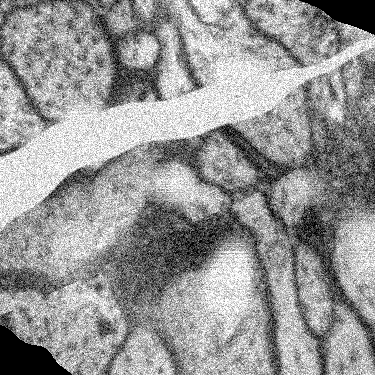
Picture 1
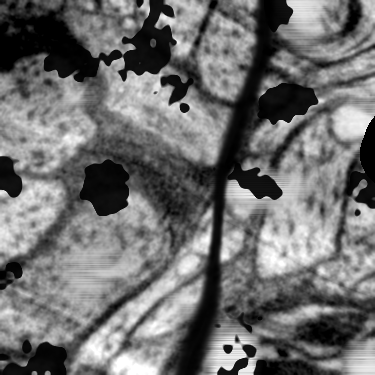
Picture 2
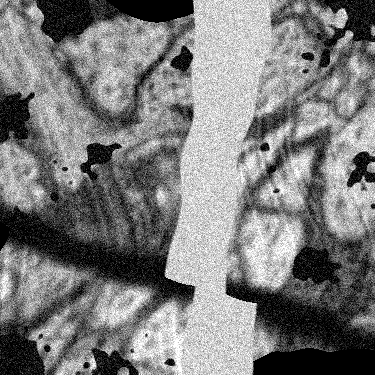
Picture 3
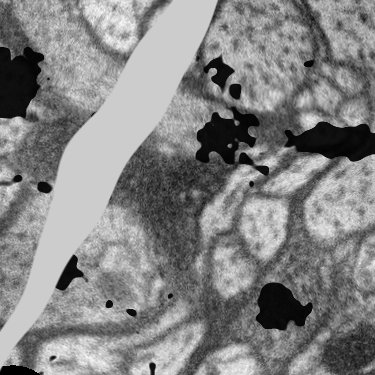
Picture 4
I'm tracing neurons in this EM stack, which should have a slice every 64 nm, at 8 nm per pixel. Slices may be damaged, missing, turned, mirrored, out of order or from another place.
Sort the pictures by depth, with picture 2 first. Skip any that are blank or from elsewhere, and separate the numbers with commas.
2, 1, 4, 3

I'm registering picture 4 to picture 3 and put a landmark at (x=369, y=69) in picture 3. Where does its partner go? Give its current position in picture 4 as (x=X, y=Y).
(x=352, y=88)

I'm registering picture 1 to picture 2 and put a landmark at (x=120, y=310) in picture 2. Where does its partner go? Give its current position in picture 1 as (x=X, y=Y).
(x=276, y=327)

